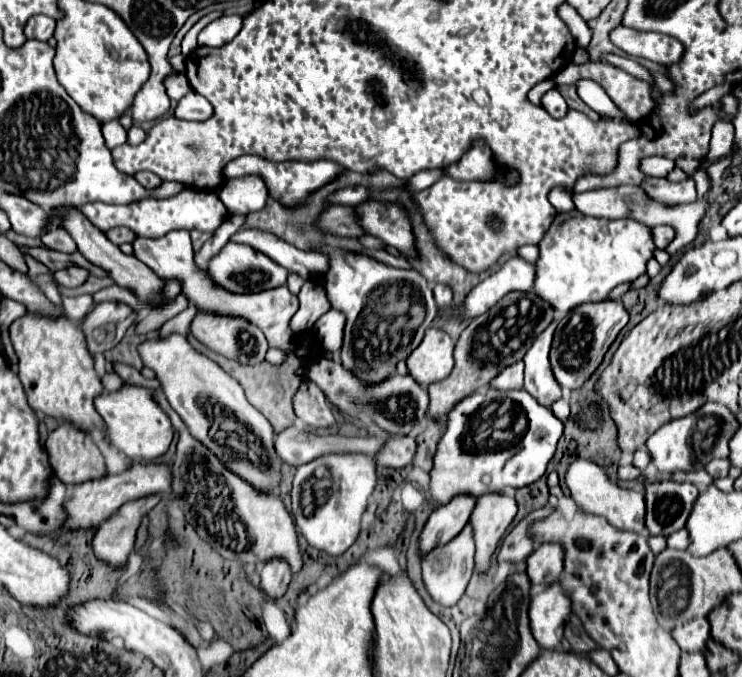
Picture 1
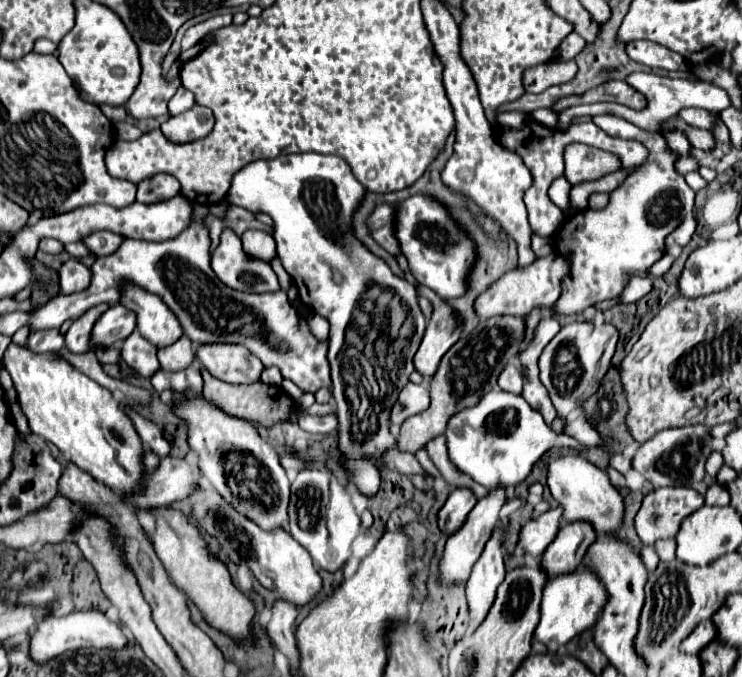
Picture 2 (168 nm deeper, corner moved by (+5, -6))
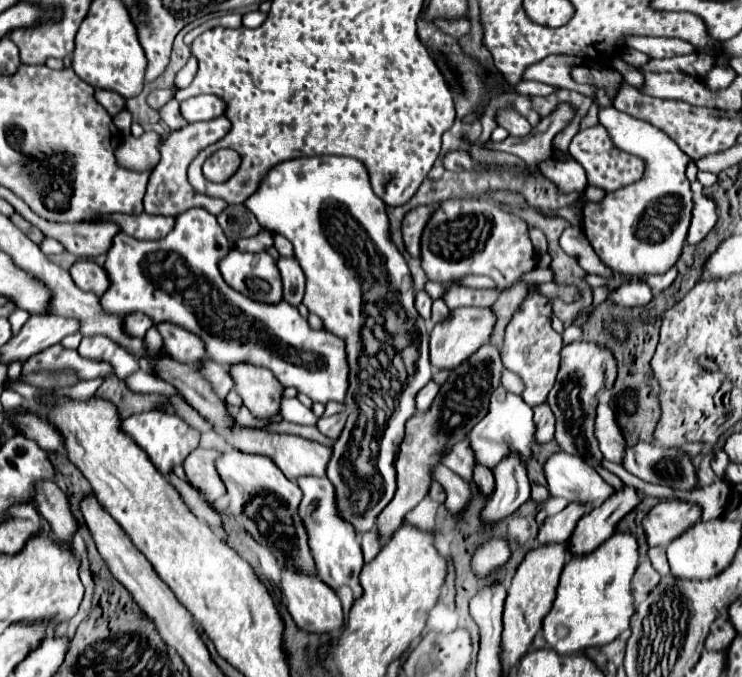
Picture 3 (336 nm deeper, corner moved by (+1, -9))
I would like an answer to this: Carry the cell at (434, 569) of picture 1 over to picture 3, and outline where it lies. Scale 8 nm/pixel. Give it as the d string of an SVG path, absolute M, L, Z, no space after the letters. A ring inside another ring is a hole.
M510 453L500 465L496 465L494 479L496 489L480 513L480 521L484 525L494 525L506 519L530 499L530 481L526 467L514 453Z

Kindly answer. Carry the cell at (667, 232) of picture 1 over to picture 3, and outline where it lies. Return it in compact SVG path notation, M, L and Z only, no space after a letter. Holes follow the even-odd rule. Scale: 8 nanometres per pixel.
M698 197L694 201L690 231L688 231L686 243L694 245L694 243L702 241L714 225L716 225L716 205L714 205L714 201L710 197Z

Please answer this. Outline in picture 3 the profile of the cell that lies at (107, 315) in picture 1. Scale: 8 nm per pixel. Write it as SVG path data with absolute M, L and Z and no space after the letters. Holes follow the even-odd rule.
M130 313L124 317L124 333L128 333L128 337L144 337L152 325L152 319L142 313Z

